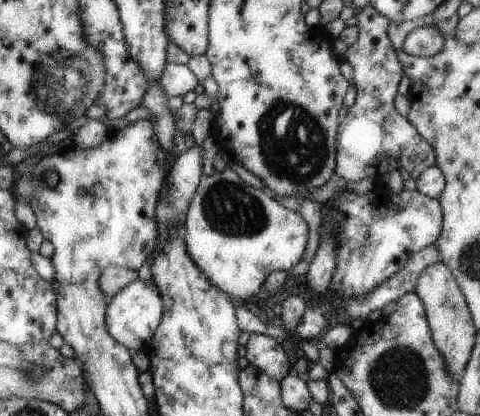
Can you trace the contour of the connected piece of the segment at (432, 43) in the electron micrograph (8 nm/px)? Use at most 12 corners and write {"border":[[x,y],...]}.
{"border":[[420,26],[406,34],[401,50],[412,57],[440,53],[443,33]]}

